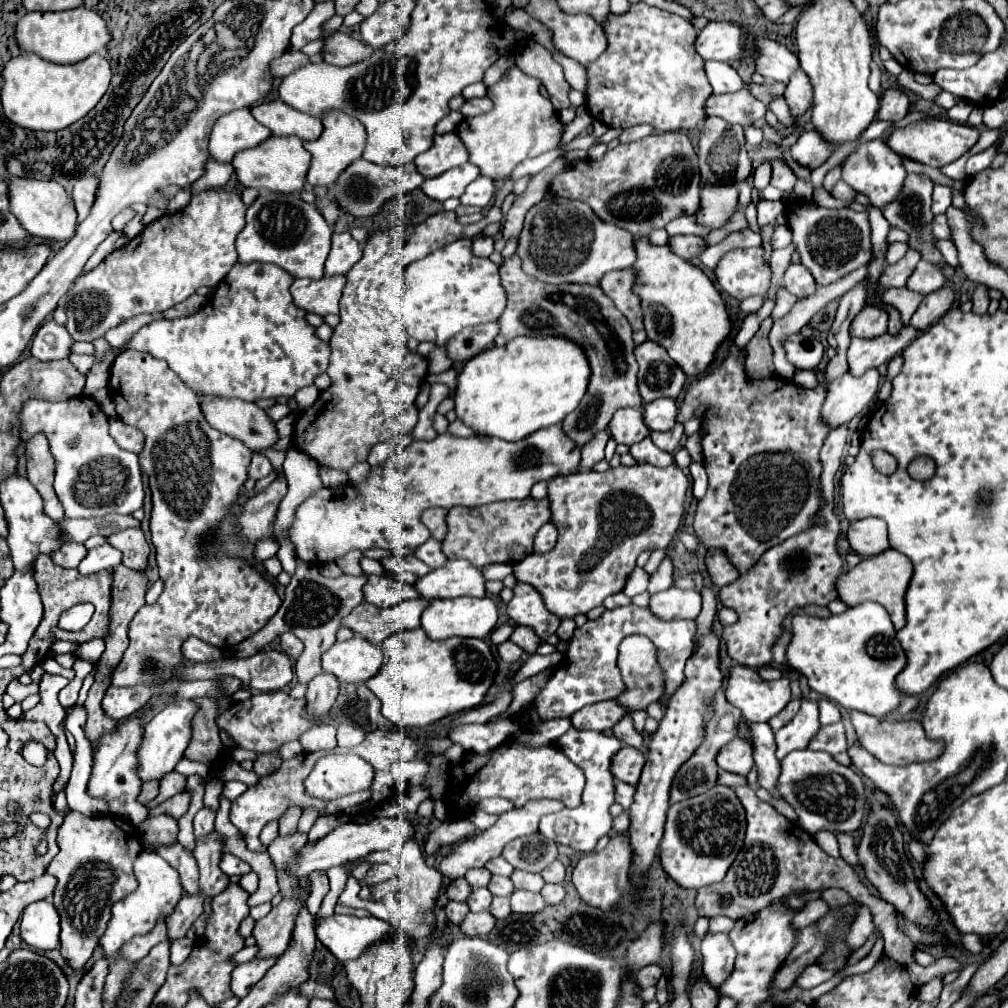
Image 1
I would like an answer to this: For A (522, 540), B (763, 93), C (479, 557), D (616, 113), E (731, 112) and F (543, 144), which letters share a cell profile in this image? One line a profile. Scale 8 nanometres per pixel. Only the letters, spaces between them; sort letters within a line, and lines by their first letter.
A C
B
D
E
F

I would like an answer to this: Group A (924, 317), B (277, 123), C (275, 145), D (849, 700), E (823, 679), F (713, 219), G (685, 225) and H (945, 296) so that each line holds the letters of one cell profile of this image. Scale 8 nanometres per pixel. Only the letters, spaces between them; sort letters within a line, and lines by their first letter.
A H
B
C
D E
F
G

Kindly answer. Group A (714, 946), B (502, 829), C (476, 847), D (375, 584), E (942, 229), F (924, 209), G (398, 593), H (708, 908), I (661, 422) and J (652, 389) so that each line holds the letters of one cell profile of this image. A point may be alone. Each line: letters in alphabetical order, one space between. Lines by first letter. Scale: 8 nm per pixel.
A
B C
D G
E
F
H
I
J

